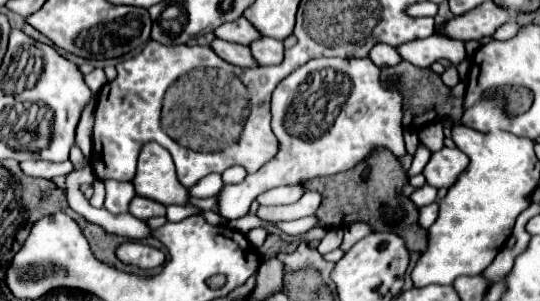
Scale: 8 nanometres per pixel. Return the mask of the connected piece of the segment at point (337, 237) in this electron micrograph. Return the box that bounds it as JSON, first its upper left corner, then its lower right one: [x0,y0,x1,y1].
[317,229,343,255]

